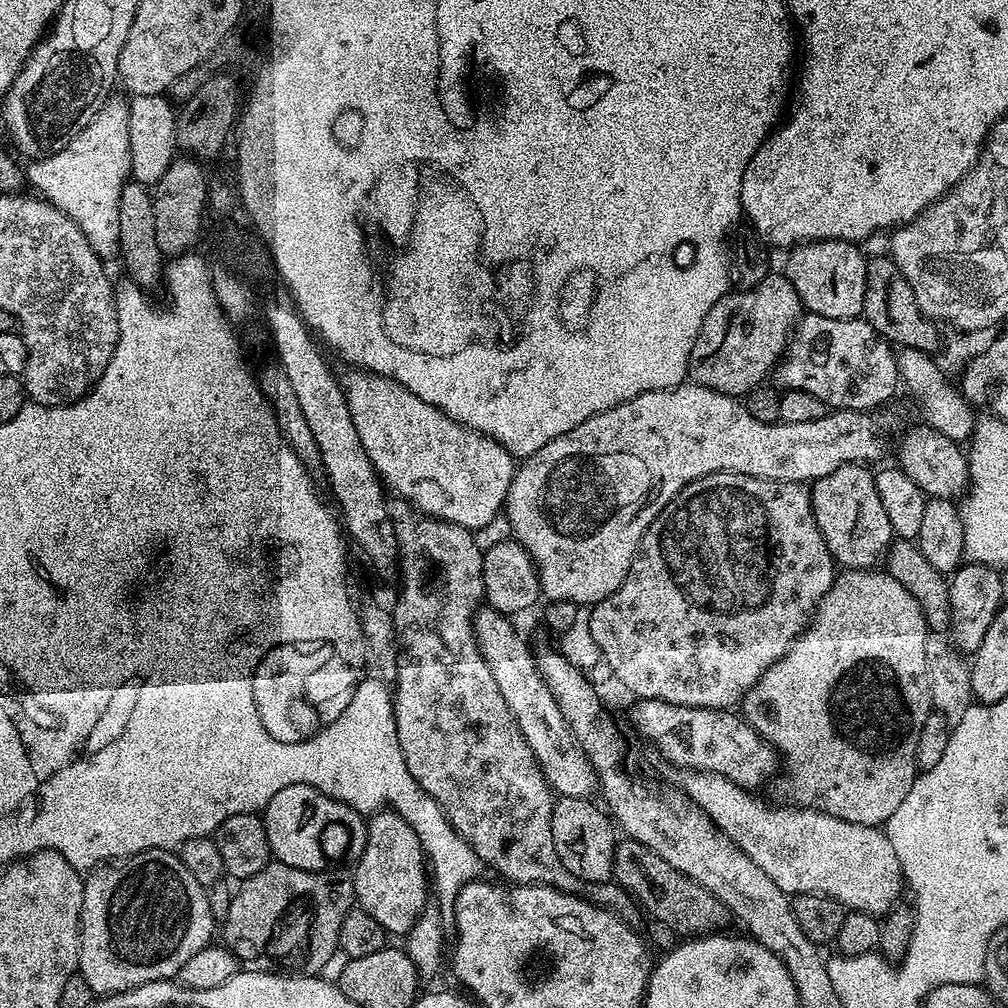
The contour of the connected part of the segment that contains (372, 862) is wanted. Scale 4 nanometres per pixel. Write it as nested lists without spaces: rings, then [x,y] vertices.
[[[377,810],[367,817],[366,823],[366,846],[359,860],[355,861],[356,872],[354,871],[352,876],[352,885],[356,887],[355,903],[363,908],[366,914],[370,914],[370,918],[374,918],[374,922],[378,922],[378,926],[382,926],[385,933],[407,934],[425,911],[424,902],[428,898],[430,880],[426,875],[424,848],[420,845],[416,831],[394,811]]]

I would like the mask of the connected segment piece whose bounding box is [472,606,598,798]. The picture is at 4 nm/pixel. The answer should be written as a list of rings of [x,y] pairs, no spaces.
[[[487,606],[475,613],[472,629],[482,658],[490,666],[490,674],[494,674],[498,690],[502,698],[506,698],[510,714],[514,714],[518,722],[518,730],[522,730],[522,738],[526,738],[534,758],[540,763],[548,787],[560,796],[591,797],[592,788],[594,792],[598,781],[588,754],[576,743],[571,726],[566,722],[554,694],[546,686],[537,657],[532,657],[527,642],[516,633],[515,626],[508,620],[511,619],[505,613],[495,612]]]

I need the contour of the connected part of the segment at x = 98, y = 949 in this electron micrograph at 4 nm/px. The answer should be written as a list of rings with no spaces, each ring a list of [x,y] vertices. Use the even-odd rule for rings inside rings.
[[[168,850],[140,852],[111,866],[101,866],[89,876],[92,877],[84,880],[80,911],[78,974],[86,980],[93,993],[112,996],[151,980],[175,977],[186,958],[213,943],[212,904],[204,893],[207,892],[205,885],[199,884],[194,874],[186,870],[179,855]]]

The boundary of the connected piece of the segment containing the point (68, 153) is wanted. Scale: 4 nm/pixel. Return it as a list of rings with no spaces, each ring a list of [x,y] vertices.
[[[109,98],[94,118],[62,150],[37,159],[26,168],[26,180],[43,199],[67,214],[84,234],[101,261],[117,259],[119,240],[119,198],[130,176],[127,99]]]

